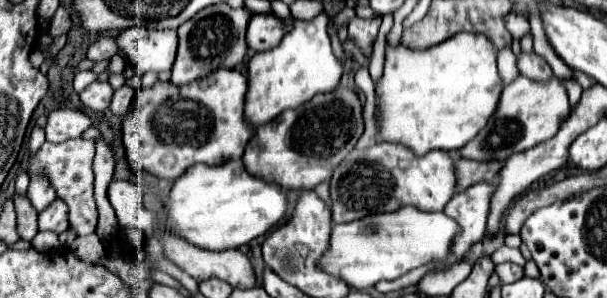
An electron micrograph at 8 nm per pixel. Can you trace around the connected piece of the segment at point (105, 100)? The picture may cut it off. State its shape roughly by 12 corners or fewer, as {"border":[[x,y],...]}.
{"border":[[93,81],[79,97],[93,111],[111,105],[111,83]]}

